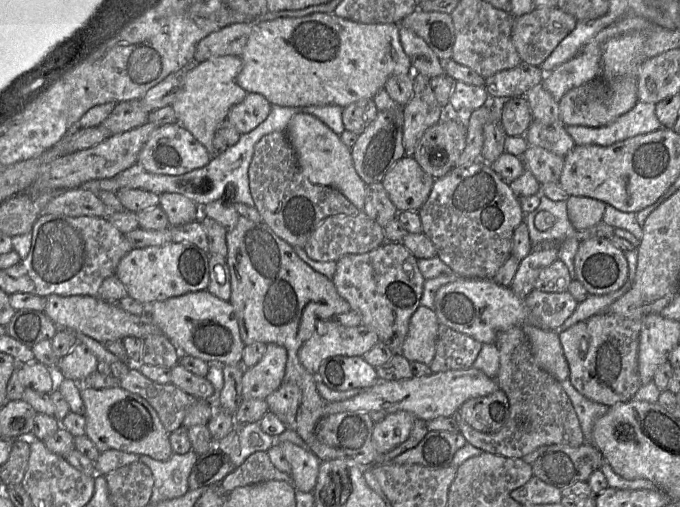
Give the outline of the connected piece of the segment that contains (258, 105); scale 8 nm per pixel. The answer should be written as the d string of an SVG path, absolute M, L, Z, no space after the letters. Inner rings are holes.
M248 93L244 100L231 108L227 120L242 135L251 132L269 115L272 105L258 93Z

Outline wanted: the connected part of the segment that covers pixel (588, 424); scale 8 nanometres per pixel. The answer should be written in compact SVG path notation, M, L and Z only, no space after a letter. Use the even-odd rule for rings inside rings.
M569 380L560 382L560 384L568 395L578 416L581 429L585 437L585 443L592 444L593 426L596 420L608 411L609 406L587 399L573 387Z

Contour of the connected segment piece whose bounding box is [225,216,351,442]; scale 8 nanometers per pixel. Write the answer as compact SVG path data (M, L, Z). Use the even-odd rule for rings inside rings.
M239 216L234 229L226 234L226 264L230 273L231 296L241 340L244 345L255 342L274 343L287 351L287 361L283 382L293 383L301 391L301 401L297 410L294 429L307 442L317 422L325 415L326 401L320 396L316 387L316 376L306 370L300 363L297 353L302 344L313 334L321 322L330 320L337 314L351 311L350 304L342 298L331 278L313 270L294 251L286 241L279 238L265 223L253 222Z

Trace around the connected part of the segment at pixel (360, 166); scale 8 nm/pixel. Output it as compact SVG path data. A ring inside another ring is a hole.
M402 106L398 109L379 111L375 120L358 135L351 147L354 168L367 185L381 182L393 165L405 155L403 122Z

